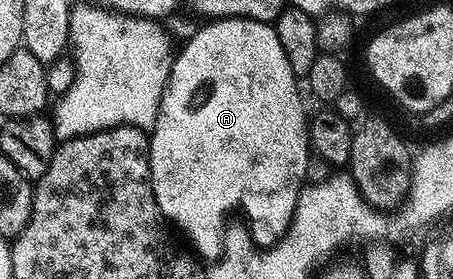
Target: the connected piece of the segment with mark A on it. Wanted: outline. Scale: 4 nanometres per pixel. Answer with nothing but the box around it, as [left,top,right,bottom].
[149,18,311,260]

